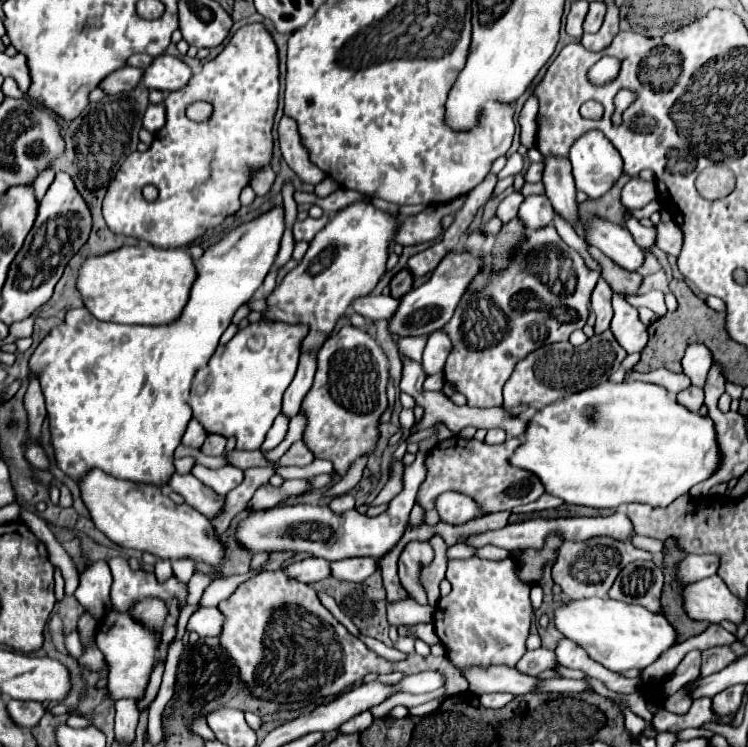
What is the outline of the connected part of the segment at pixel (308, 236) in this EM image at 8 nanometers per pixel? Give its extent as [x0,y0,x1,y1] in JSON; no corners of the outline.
[293,215,329,241]

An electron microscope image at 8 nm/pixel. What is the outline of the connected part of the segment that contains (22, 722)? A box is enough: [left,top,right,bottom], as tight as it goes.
[7,701,45,727]

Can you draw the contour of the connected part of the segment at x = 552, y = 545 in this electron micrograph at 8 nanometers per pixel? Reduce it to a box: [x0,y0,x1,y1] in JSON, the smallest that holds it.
[513,533,563,585]

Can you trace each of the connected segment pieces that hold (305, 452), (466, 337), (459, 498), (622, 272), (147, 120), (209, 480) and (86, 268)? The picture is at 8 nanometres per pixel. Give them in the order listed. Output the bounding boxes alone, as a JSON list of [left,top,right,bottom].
[[277,439,315,467],[441,225,599,407],[435,493,479,525],[587,247,641,295],[143,103,165,133],[191,465,243,497],[77,245,195,325]]

